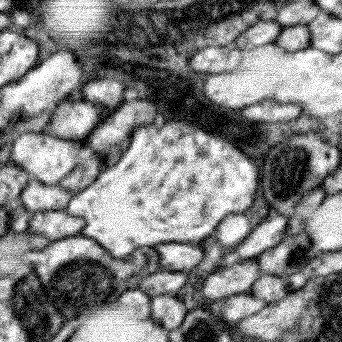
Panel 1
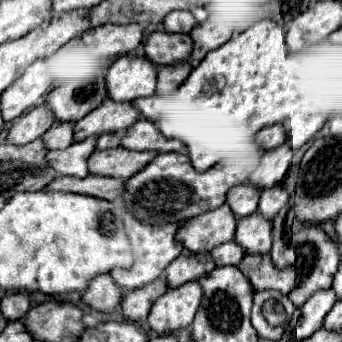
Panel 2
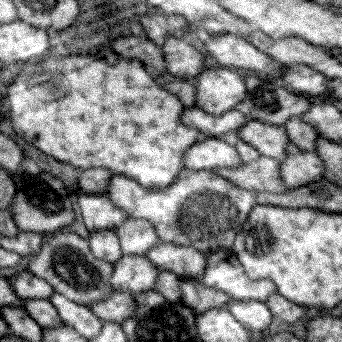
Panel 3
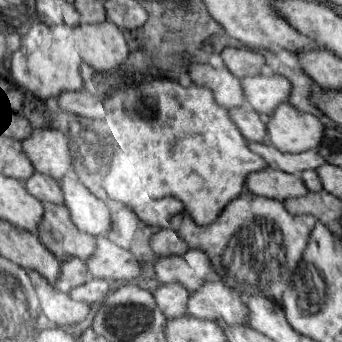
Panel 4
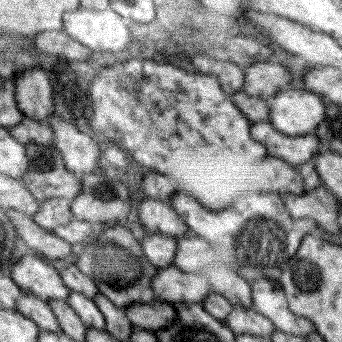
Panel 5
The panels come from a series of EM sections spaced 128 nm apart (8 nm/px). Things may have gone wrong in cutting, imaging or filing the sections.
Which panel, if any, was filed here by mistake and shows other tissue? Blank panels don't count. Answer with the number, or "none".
none

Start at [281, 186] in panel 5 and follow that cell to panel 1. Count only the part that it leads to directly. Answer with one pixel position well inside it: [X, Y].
[55, 225]

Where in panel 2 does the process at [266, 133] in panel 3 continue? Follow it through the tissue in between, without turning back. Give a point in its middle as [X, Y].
[109, 117]

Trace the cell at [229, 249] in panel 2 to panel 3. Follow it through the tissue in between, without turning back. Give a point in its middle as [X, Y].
[168, 285]

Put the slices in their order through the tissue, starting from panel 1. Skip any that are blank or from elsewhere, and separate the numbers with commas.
1, 4, 5, 3, 2

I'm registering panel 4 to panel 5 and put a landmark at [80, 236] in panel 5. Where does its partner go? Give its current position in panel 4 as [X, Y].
[86, 288]

